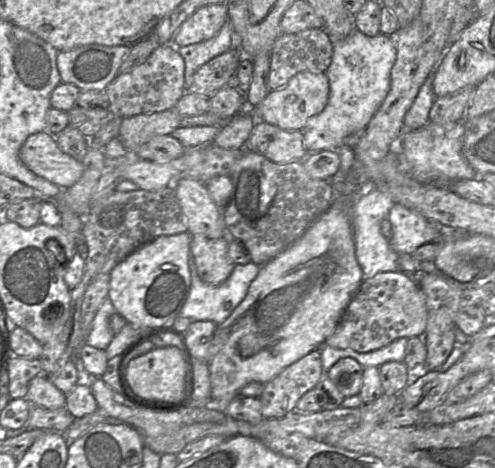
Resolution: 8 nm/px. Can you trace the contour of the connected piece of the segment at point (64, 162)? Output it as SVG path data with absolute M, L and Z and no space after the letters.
M48 131L30 135L20 149L19 158L33 173L65 189L81 178L84 168L82 161L59 149L55 136Z

